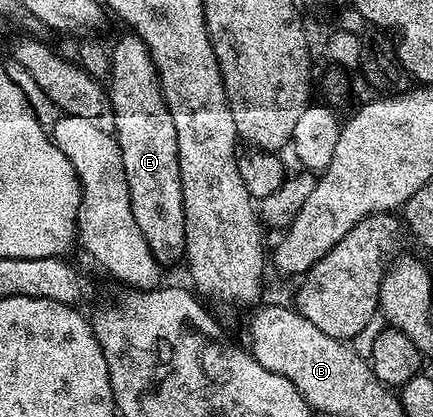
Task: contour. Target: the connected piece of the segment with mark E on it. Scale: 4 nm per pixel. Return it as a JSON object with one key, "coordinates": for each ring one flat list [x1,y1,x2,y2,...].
{"coordinates":[[125,33,125,36,114,47,111,47,111,74,107,79,107,90,109,92,109,100,113,106,116,127,115,138,123,157,123,169,127,173,127,183,129,185,129,192,131,193,131,211,135,213,135,223,139,225,139,231,143,233,143,237,147,241,147,245,158,263,162,265,177,263,179,261,181,263,185,259,184,199,180,183,179,148,176,145,175,124,172,121,171,109,167,109,167,101,161,92,161,79,157,75,157,66,153,64,153,58,149,56,147,45,138,35]]}

